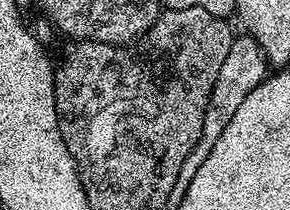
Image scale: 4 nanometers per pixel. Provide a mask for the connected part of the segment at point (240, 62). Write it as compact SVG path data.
M248 34L235 35L232 46L228 50L228 58L224 58L224 66L220 66L220 74L212 86L210 105L204 114L204 126L200 138L196 142L192 154L188 158L184 158L184 166L180 166L179 189L186 189L192 182L192 178L196 178L196 170L200 170L204 158L208 158L208 154L212 154L212 146L216 146L220 134L224 134L224 126L228 126L228 122L232 122L232 114L236 114L236 110L240 110L240 102L244 102L244 98L248 98L248 94L252 94L252 90L256 90L256 86L260 86L260 82L265 80L267 75L266 56L260 50L258 43Z

